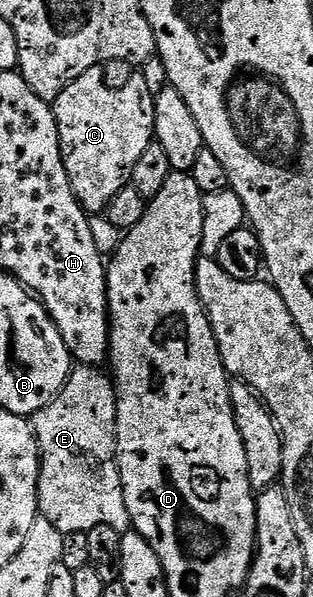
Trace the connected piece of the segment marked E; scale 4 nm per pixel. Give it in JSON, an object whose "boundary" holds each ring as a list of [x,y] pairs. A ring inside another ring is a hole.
{"boundary":[[[79,365],[72,370],[67,378],[67,383],[61,389],[61,393],[45,409],[41,409],[33,417],[33,430],[35,439],[39,442],[39,514],[54,525],[64,535],[72,535],[78,531],[86,533],[97,525],[113,525],[120,533],[131,527],[129,509],[125,509],[125,497],[121,485],[121,473],[115,460],[115,422],[117,421],[117,405],[115,404],[115,385],[106,374],[102,375],[99,367],[88,367]]]}

